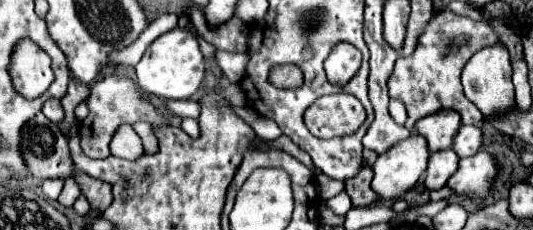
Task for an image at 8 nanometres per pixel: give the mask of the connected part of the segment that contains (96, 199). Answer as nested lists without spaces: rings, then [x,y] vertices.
[[[71,167],[71,171],[67,171],[69,175],[65,175],[65,177],[73,177],[77,183],[79,183],[79,187],[81,187],[81,193],[85,195],[85,199],[89,201],[89,205],[91,205],[91,209],[95,209],[95,211],[99,211],[99,213],[103,213],[107,207],[109,207],[109,203],[111,203],[111,185],[109,183],[103,183],[103,181],[97,181],[97,179],[93,179],[93,177],[89,177],[89,175],[85,175],[85,173],[77,173],[77,169],[73,169]]]

